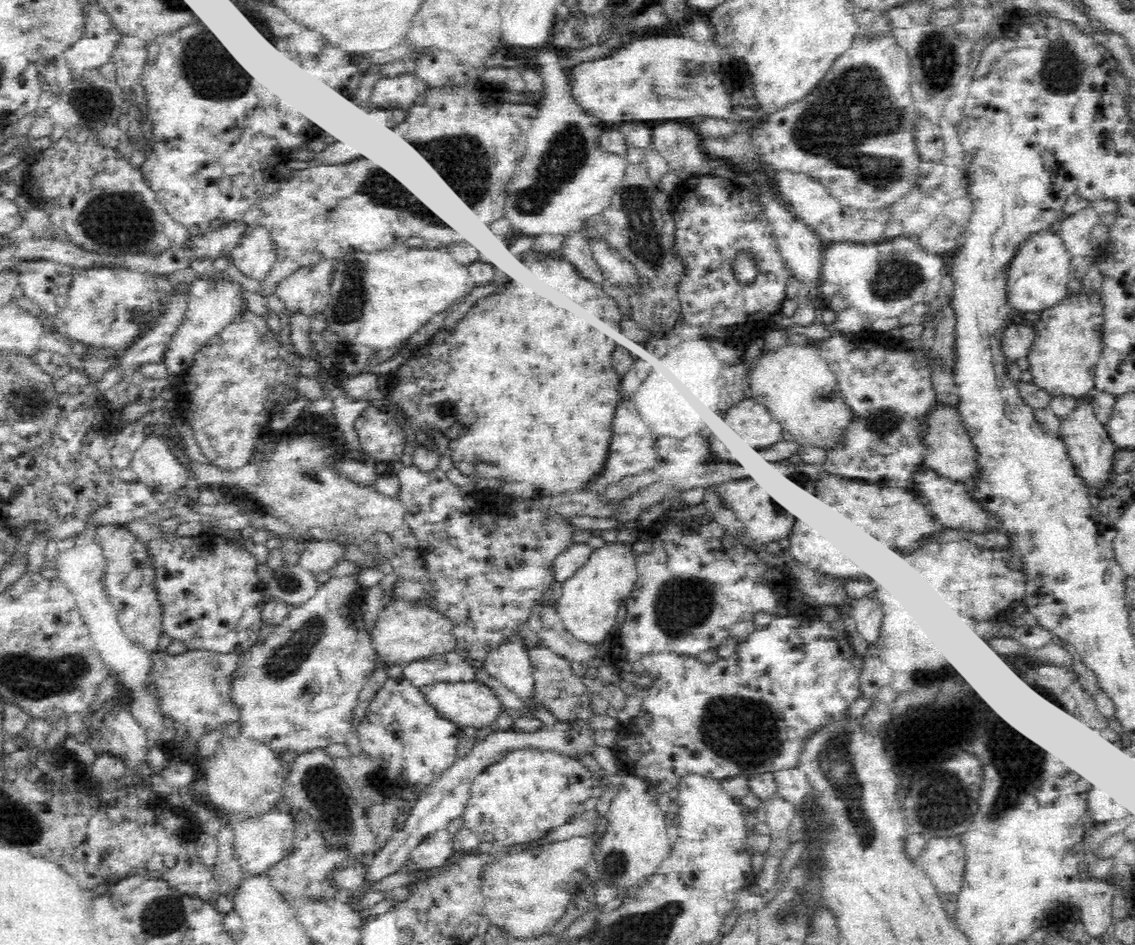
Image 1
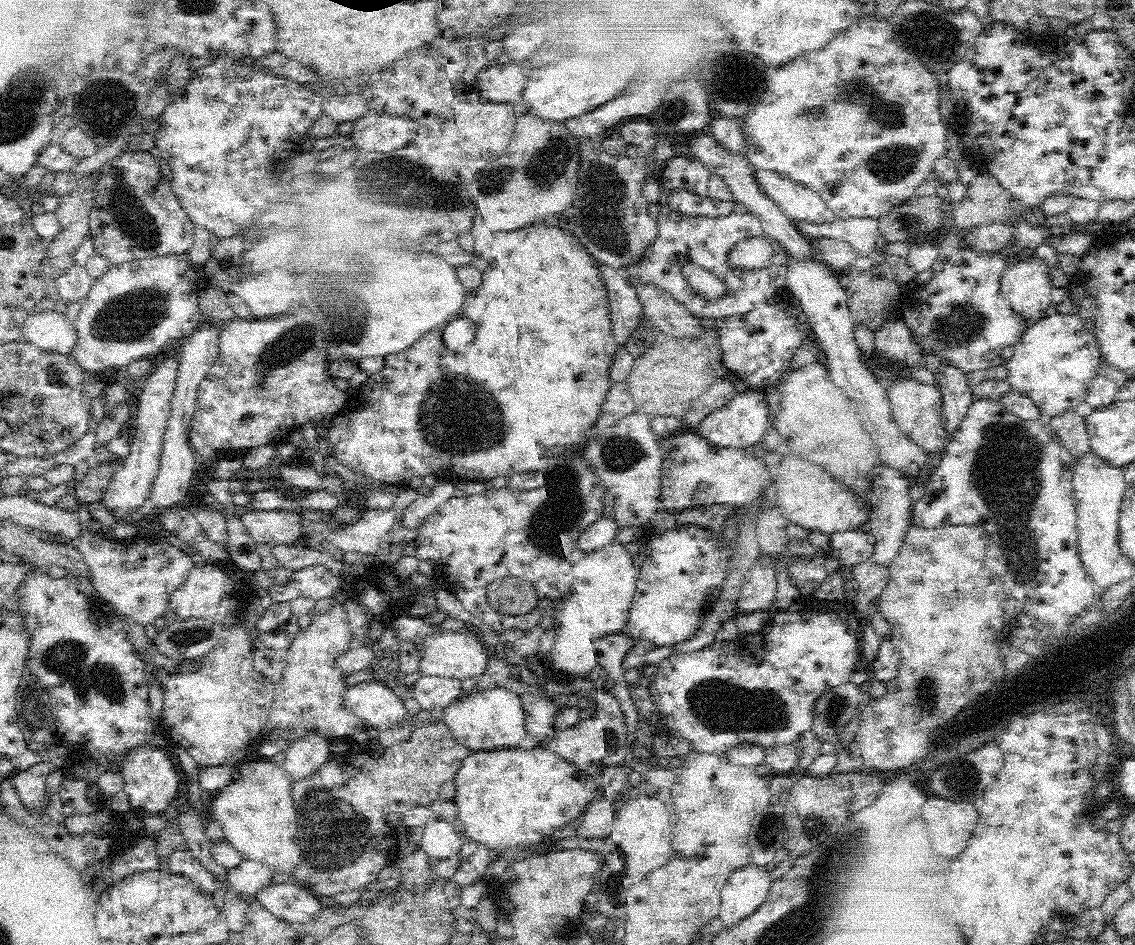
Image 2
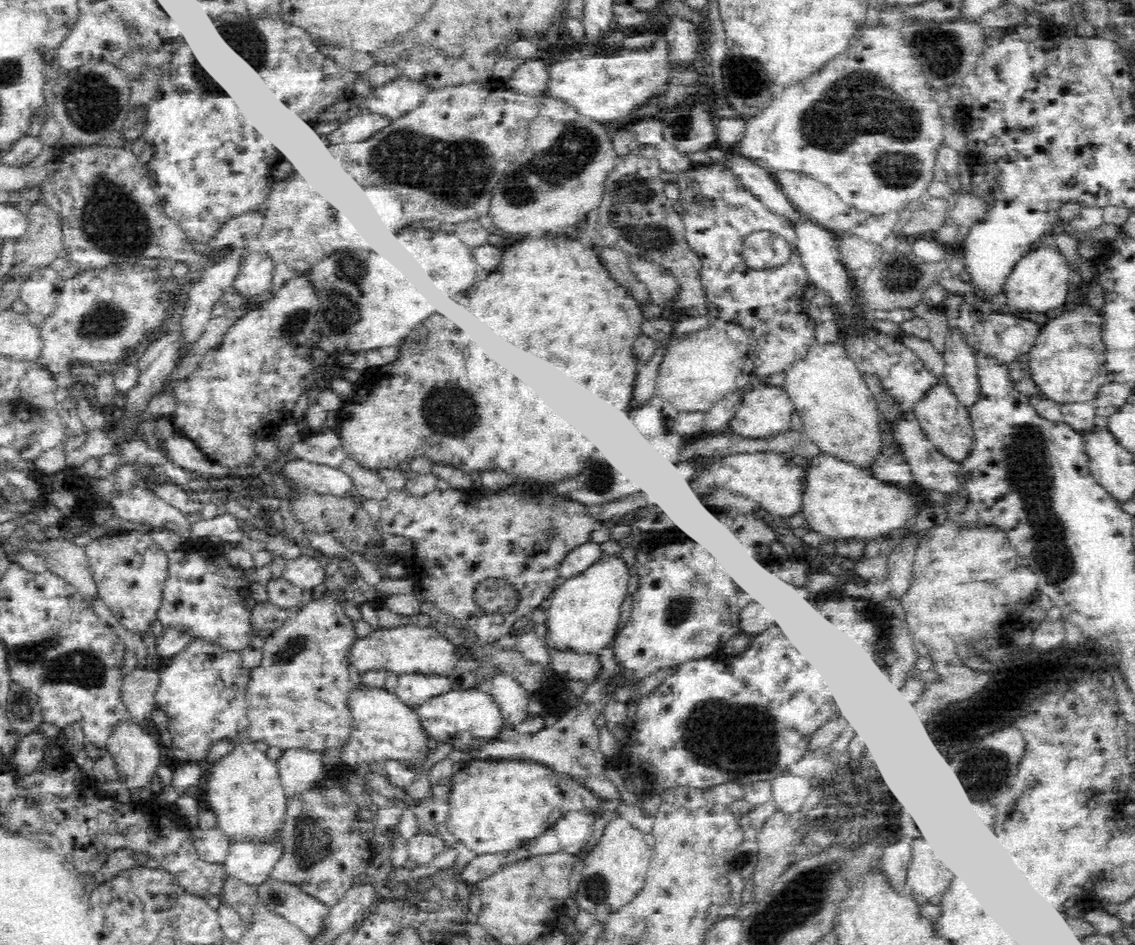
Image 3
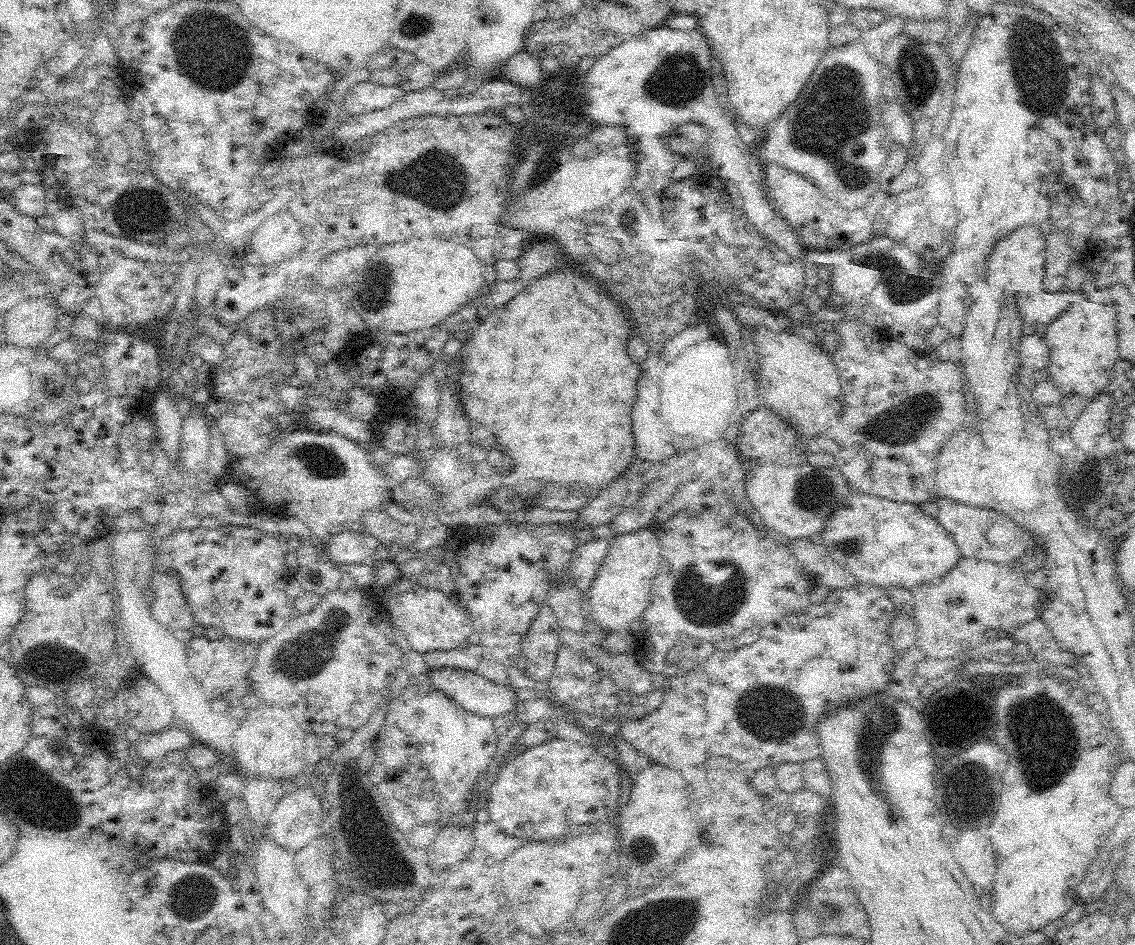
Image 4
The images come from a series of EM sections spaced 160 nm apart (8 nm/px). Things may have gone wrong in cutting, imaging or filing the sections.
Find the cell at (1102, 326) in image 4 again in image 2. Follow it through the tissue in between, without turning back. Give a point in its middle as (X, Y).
(1058, 355)

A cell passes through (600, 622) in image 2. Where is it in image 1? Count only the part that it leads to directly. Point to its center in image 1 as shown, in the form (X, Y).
(591, 605)

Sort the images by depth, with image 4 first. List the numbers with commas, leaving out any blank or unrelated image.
4, 1, 3, 2

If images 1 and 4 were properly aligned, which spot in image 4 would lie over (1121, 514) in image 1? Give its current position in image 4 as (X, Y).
(1129, 524)

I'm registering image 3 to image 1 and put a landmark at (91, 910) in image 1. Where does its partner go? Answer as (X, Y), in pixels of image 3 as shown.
(97, 900)

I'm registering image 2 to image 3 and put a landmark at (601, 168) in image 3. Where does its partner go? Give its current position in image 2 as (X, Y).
(584, 167)

